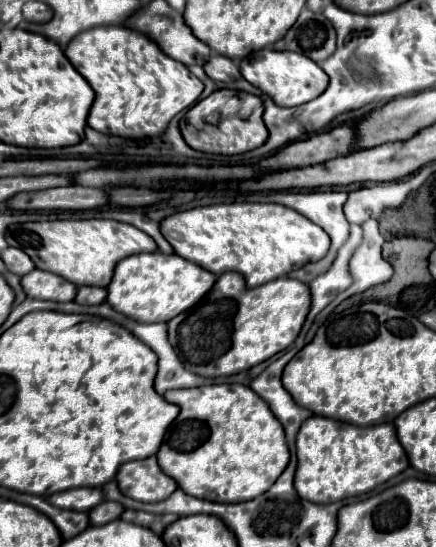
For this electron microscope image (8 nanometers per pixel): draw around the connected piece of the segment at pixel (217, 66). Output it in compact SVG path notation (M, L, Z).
M213 53L209 61L203 65L203 69L213 81L233 81L241 77L235 61L229 57L221 57L219 53Z

